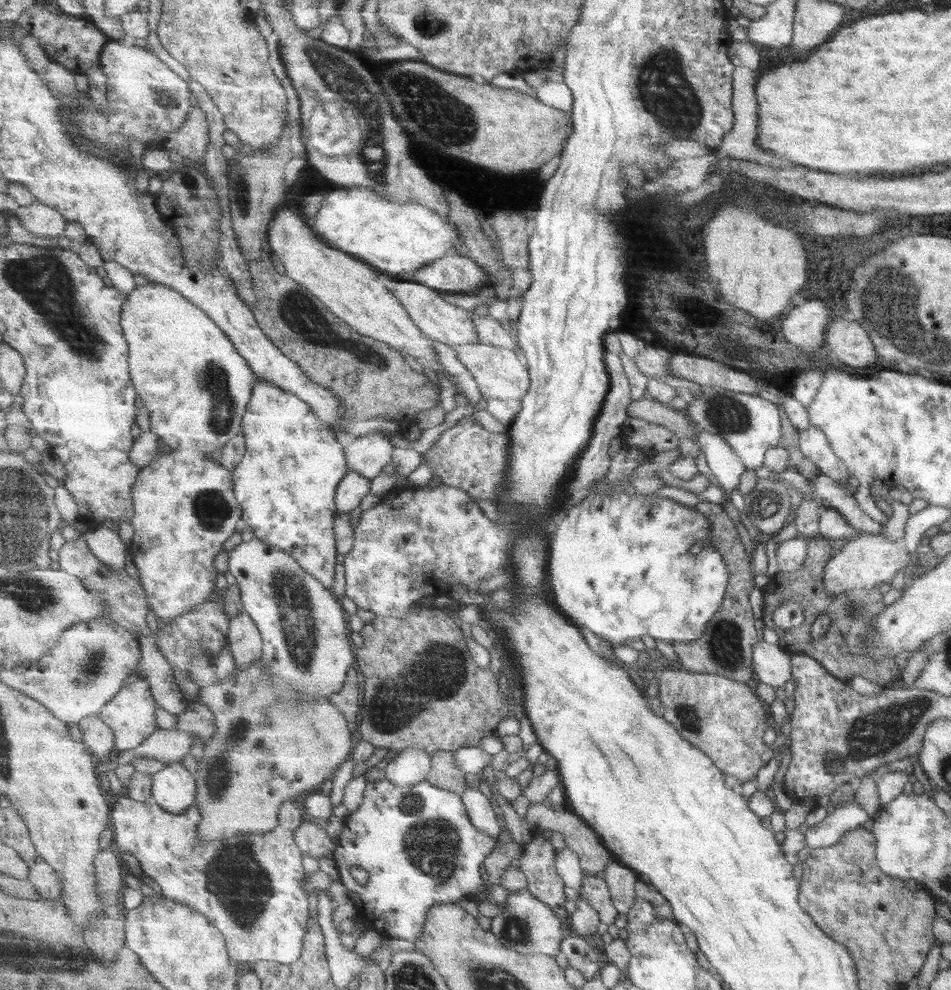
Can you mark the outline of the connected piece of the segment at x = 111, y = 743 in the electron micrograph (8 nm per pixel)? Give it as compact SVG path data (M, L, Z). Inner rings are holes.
M102 716L85 718L79 726L83 733L82 740L92 747L99 759L109 757L117 748L115 730Z

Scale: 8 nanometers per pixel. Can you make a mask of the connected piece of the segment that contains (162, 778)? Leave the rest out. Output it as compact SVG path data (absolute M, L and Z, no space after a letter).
M182 762L168 763L165 769L155 775L153 793L157 803L168 812L186 814L197 802L199 782L196 774L190 772Z

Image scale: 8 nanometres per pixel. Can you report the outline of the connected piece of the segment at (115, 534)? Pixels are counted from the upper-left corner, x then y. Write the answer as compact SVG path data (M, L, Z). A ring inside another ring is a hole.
M98 526L90 528L83 537L88 541L92 552L106 566L110 566L112 570L116 571L125 570L130 546L118 531L106 526Z

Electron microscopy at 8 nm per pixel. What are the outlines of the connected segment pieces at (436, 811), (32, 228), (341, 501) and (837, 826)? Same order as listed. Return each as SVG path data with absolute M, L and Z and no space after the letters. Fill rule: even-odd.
M387 778L386 780L368 783L363 805L356 812L350 813L346 817L344 835L340 837L340 845L336 849L334 859L340 870L342 882L347 887L348 895L359 905L360 916L363 918L365 924L379 930L385 938L402 938L416 943L424 934L428 913L431 912L433 906L448 902L462 902L464 898L475 899L478 896L485 885L484 878L482 878L482 866L486 865L485 862L495 851L496 845L499 845L499 841L490 835L484 834L471 819L463 795L456 794L451 790L444 790L443 787L433 786L427 780L416 786L401 787ZM355 868L364 868L369 872L370 879L366 885L358 884L358 880L352 876L352 870Z
M44 203L20 207L16 213L21 224L36 237L58 240L66 232L66 217L57 208Z
M351 470L340 483L337 494L337 505L342 513L354 512L360 508L362 500L373 492L373 479L361 472Z
M856 802L835 808L827 813L827 817L816 826L810 826L804 833L805 849L820 849L832 846L849 830L863 826L870 820L870 815Z

